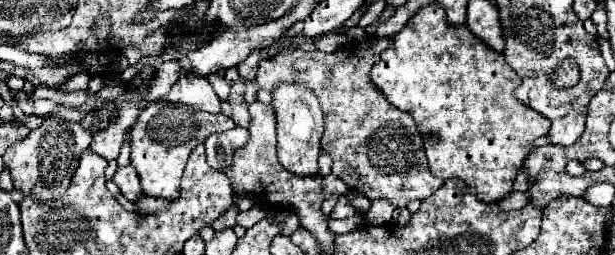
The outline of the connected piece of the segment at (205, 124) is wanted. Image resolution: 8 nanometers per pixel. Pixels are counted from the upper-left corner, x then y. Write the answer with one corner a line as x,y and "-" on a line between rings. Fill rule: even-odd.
153,101
145,109
141,109
137,123
131,127
131,165
137,169
143,185
143,193
149,197
177,199
179,197
179,179
187,165
187,157
213,133
223,133
233,129
235,123
225,115
209,115
203,111
195,111
189,105

